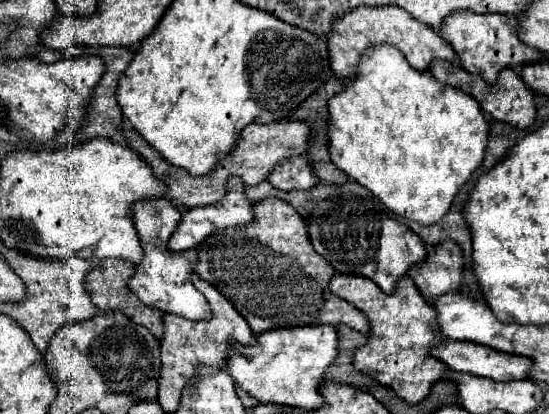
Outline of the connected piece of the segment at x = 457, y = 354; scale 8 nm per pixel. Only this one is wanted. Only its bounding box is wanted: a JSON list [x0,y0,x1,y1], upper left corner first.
[433,339,531,381]

